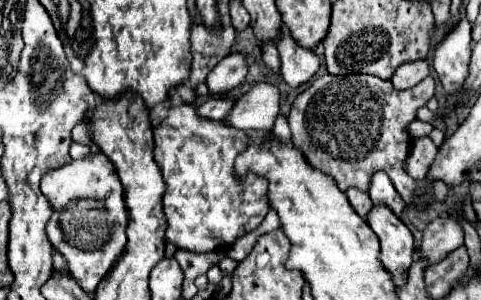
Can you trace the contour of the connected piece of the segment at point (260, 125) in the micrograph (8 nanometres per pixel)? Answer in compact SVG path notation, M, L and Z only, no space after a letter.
M257 84L251 92L247 92L235 102L235 106L231 108L231 114L227 114L223 122L227 122L227 126L235 126L237 130L253 130L253 128L271 130L277 114L279 114L279 90L271 84Z

